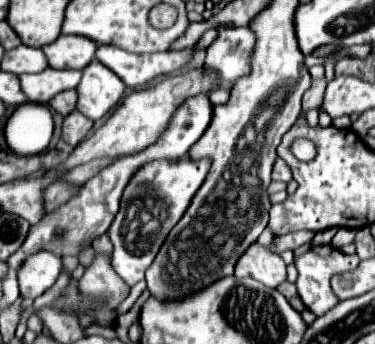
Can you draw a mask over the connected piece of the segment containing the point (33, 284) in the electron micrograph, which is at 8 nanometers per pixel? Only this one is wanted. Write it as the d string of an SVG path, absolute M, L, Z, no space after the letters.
M40 251L24 261L20 267L20 295L26 299L36 299L48 291L62 271L62 257L52 251Z

